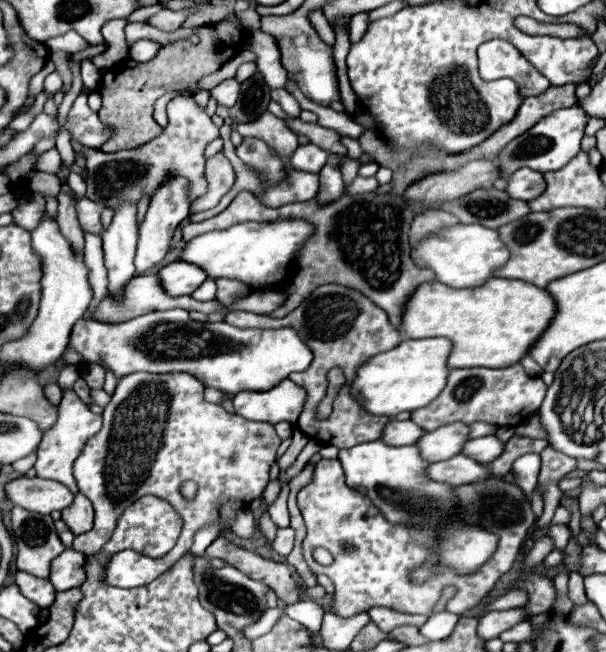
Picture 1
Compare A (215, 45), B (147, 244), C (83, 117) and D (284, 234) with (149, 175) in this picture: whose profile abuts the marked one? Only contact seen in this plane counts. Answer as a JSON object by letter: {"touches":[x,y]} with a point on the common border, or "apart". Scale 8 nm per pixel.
{"A":{"touches":[131,148]},"B":{"touches":[179,175]},"C":{"touches":[84,145]},"D":"apart"}

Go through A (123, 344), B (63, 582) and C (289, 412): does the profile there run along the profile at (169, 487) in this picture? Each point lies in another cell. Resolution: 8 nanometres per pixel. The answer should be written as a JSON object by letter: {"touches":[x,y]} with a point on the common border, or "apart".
{"A":{"touches":[165,373]},"B":{"touches":[79,550]},"C":{"touches":[252,419]}}

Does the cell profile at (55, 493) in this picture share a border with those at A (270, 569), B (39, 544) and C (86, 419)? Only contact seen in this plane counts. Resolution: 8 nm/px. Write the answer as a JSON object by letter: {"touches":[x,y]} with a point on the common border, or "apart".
{"A":"apart","B":{"touches":[30,511]},"C":{"touches":[58,481]}}

